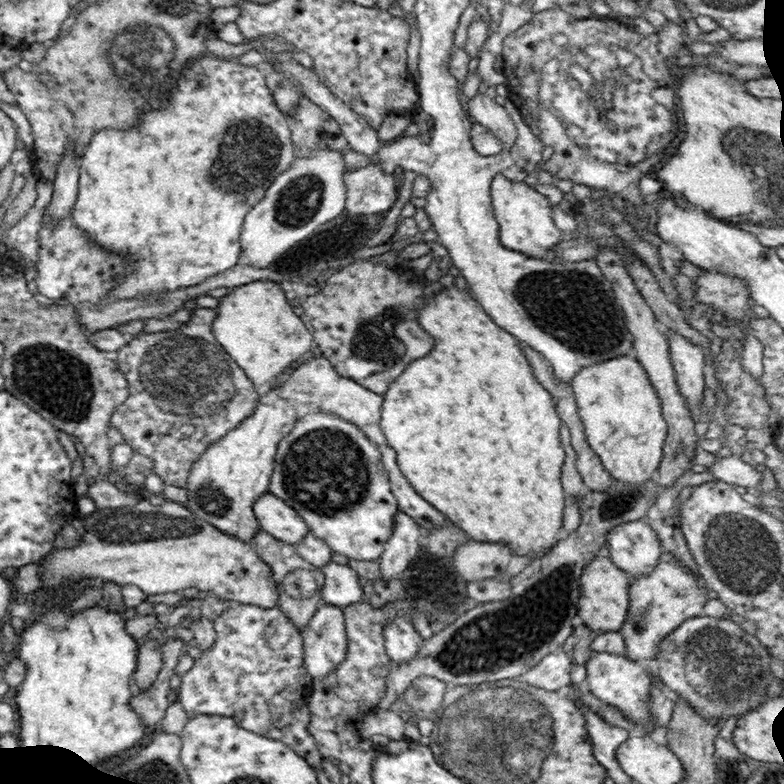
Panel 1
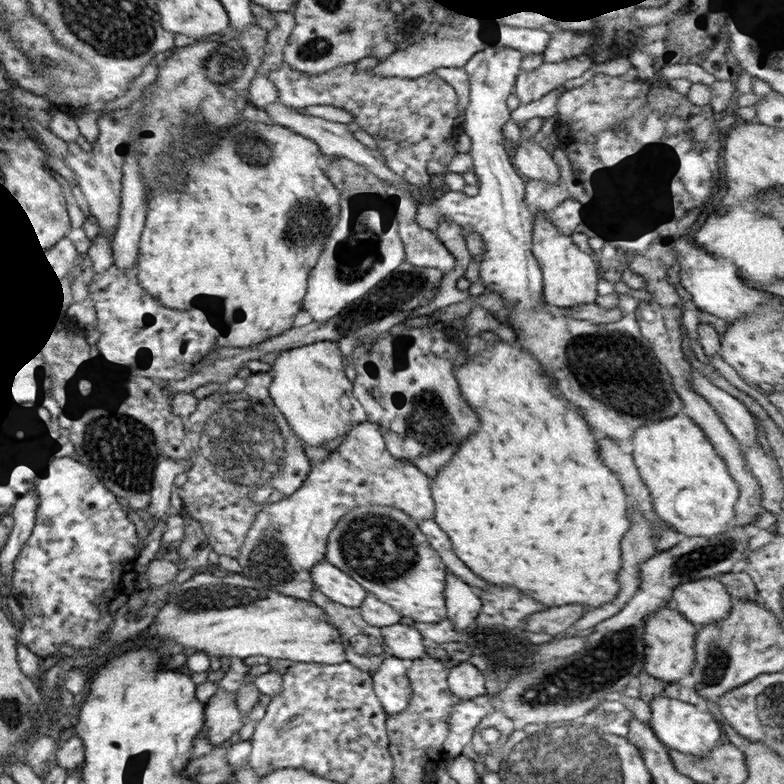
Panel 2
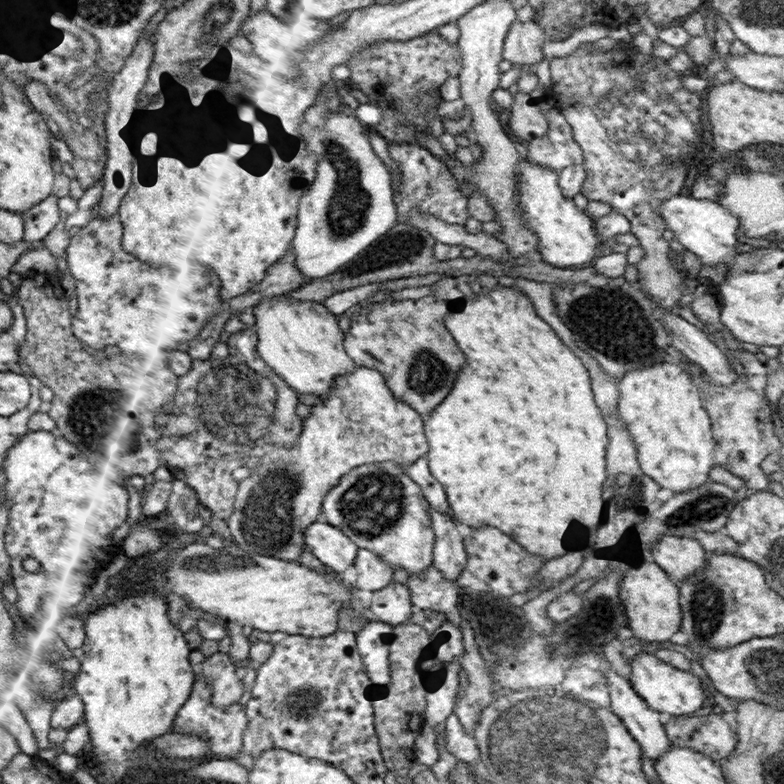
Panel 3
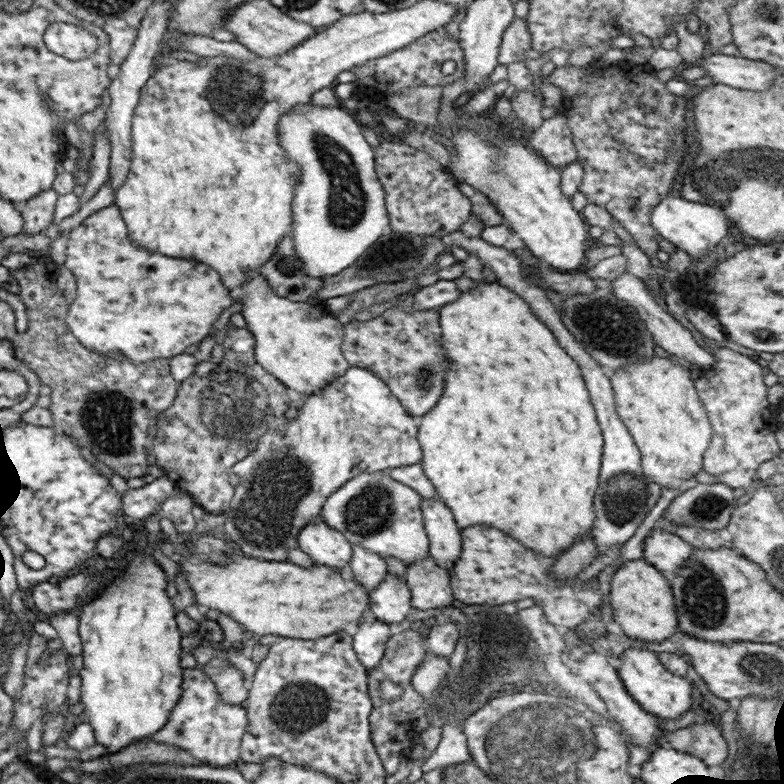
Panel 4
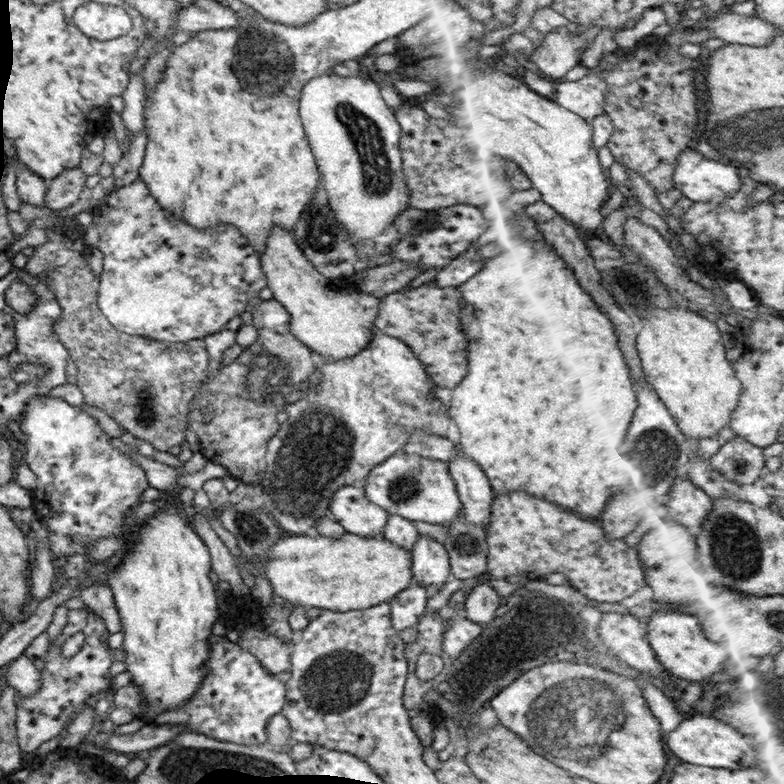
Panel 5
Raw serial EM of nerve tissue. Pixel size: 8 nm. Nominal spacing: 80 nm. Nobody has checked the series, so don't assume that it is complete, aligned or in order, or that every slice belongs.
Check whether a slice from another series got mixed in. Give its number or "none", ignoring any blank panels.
none

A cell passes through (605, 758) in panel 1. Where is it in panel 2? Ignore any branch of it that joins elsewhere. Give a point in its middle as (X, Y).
(671, 783)

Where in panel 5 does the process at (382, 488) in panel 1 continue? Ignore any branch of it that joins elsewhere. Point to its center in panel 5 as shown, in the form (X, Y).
(421, 490)

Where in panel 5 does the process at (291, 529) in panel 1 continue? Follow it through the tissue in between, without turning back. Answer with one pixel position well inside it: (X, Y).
(351, 508)

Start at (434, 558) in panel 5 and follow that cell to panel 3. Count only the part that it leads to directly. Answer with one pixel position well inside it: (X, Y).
(392, 605)

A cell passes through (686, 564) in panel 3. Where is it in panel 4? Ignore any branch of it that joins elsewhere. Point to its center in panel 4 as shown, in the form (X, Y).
(669, 554)

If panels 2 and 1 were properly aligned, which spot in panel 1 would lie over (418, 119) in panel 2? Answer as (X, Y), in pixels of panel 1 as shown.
(370, 54)

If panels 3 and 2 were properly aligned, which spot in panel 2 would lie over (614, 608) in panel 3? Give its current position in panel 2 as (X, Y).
(627, 645)

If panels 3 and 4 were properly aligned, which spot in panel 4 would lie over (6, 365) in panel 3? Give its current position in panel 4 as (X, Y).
(8, 360)

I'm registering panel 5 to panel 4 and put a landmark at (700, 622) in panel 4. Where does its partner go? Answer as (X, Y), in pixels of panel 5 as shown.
(732, 582)

